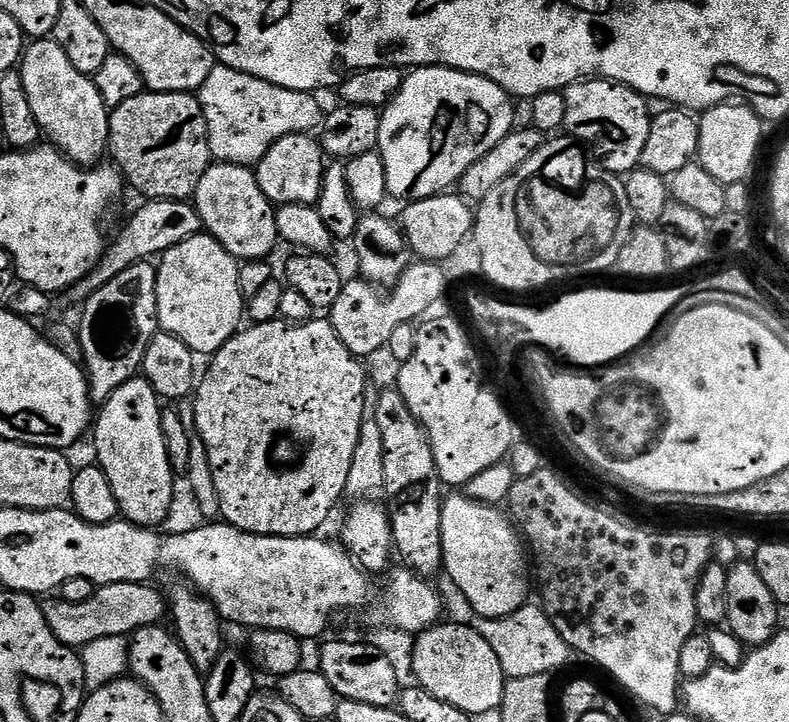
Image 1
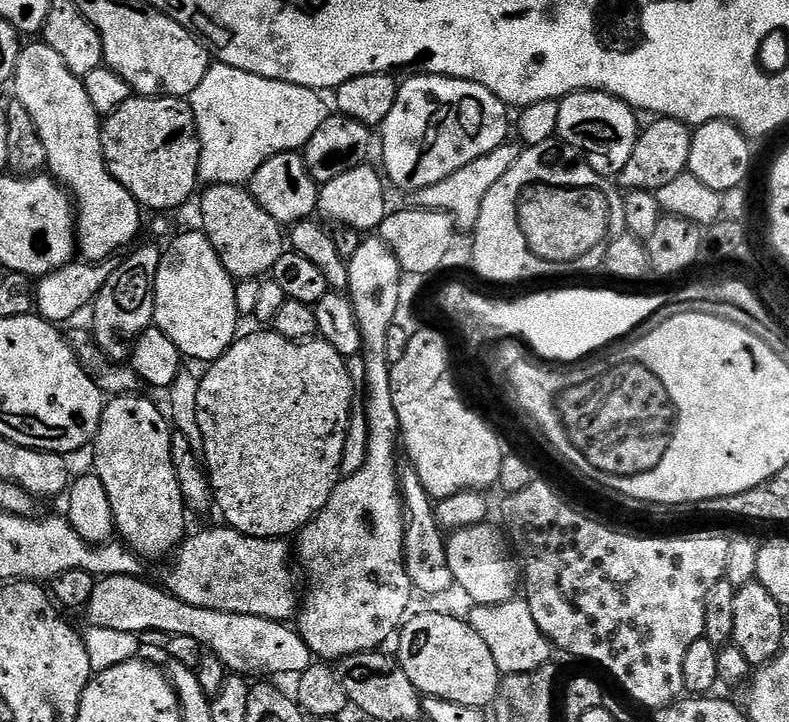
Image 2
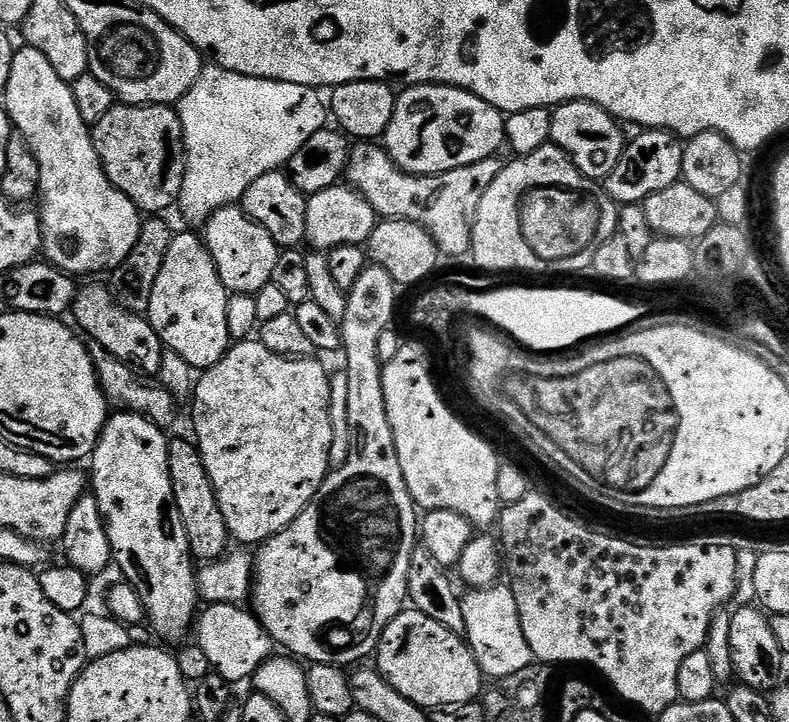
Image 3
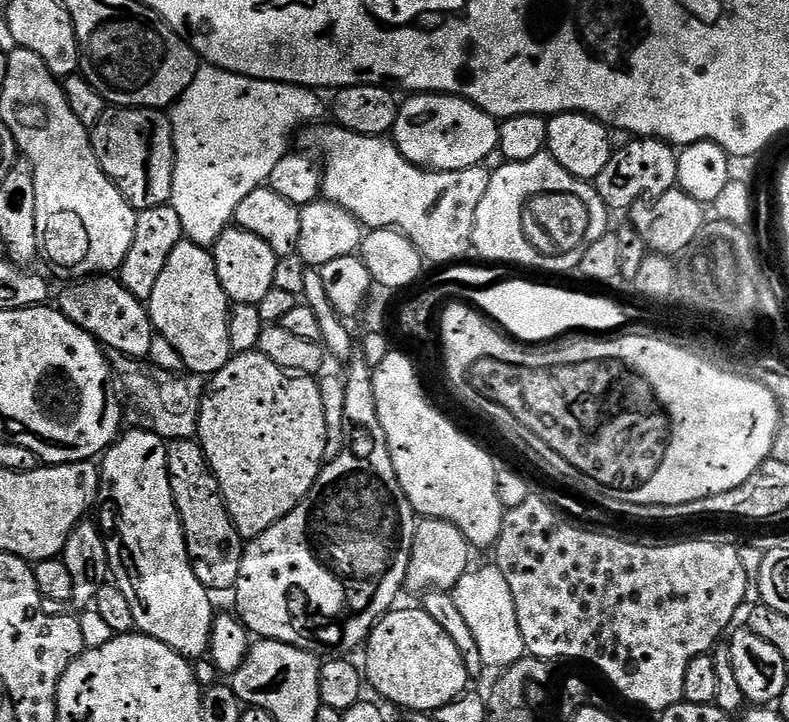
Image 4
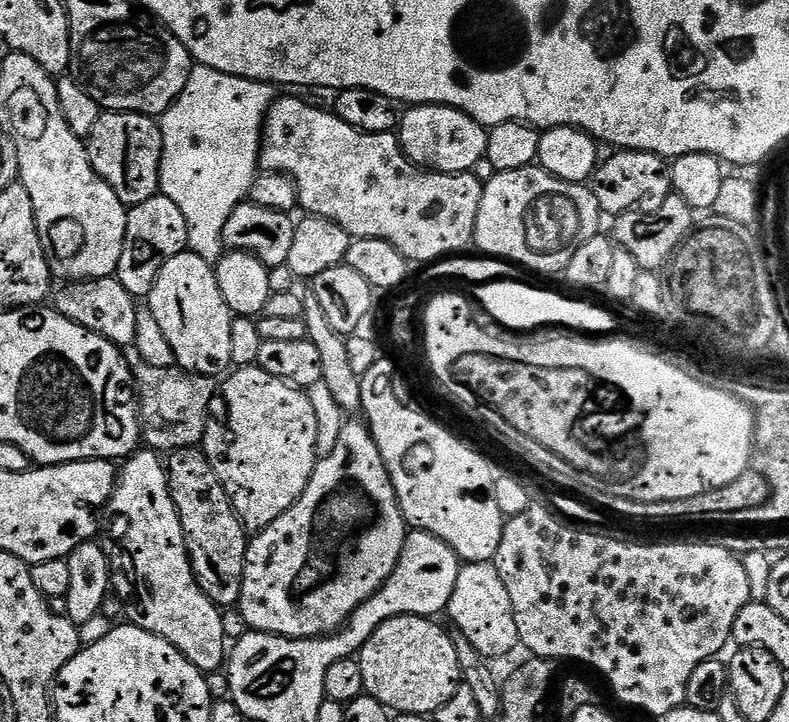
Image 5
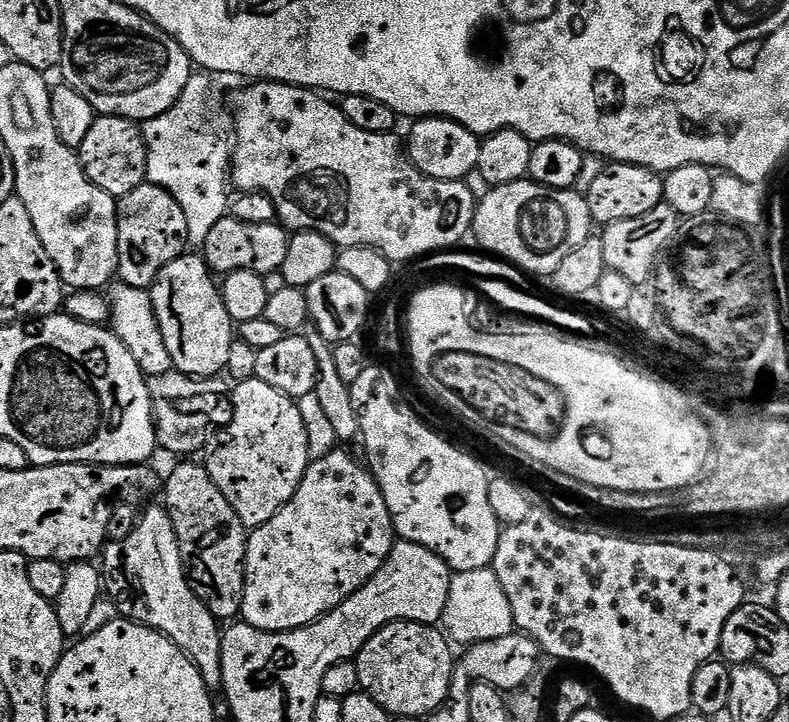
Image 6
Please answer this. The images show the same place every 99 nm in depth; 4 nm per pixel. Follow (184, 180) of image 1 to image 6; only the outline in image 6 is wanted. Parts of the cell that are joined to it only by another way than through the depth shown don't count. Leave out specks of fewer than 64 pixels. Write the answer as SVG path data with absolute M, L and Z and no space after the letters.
M103 114L97 115L94 126L90 126L90 130L86 133L86 138L82 142L82 146L78 149L80 165L84 167L84 172L97 184L102 190L106 190L106 194L117 198L130 194L130 190L138 190L138 186L142 186L148 179L148 147L144 141L144 129L135 120L128 120L125 116L106 116Z

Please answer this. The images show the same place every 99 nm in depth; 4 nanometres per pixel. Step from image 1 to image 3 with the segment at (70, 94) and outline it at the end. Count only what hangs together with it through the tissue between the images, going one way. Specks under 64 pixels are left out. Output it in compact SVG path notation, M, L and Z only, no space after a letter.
M20 46L14 54L10 82L6 82L2 100L13 129L26 138L34 158L38 158L38 215L47 263L76 278L91 272L111 273L134 250L142 213L104 173L94 150L90 126L78 114L72 85L58 78L42 50Z

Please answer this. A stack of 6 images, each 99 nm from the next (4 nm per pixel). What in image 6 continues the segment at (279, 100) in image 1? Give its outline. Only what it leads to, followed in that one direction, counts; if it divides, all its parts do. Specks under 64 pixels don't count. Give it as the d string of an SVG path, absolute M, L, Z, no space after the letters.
M193 74L190 82L186 82L186 90L162 114L143 121L144 141L148 147L148 179L147 183L164 188L182 206L182 214L186 214L188 223L188 242L192 246L202 246L214 230L216 223L230 212L230 173L232 171L232 153L236 150L236 133L234 116L231 111L220 109L220 96L212 85L213 77L208 74Z

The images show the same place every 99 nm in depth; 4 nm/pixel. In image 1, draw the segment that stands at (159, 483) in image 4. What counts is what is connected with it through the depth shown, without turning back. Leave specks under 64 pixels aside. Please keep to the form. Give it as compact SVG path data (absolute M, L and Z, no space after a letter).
M133 378L110 394L94 420L95 463L104 471L106 478L110 478L110 490L114 490L114 498L118 498L120 516L141 528L160 526L172 508L172 495L176 492L172 485L172 463L168 461L162 434L161 411L161 397L156 395L150 382Z

